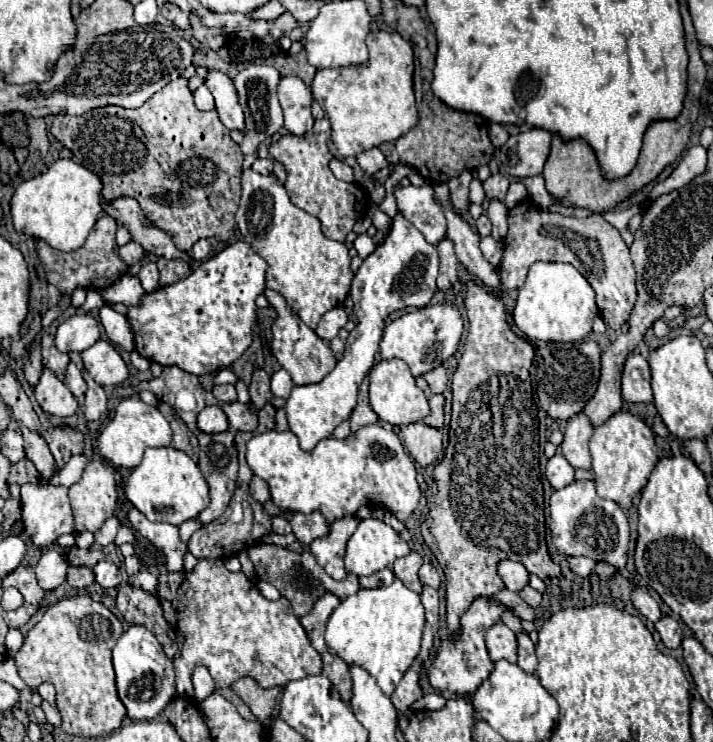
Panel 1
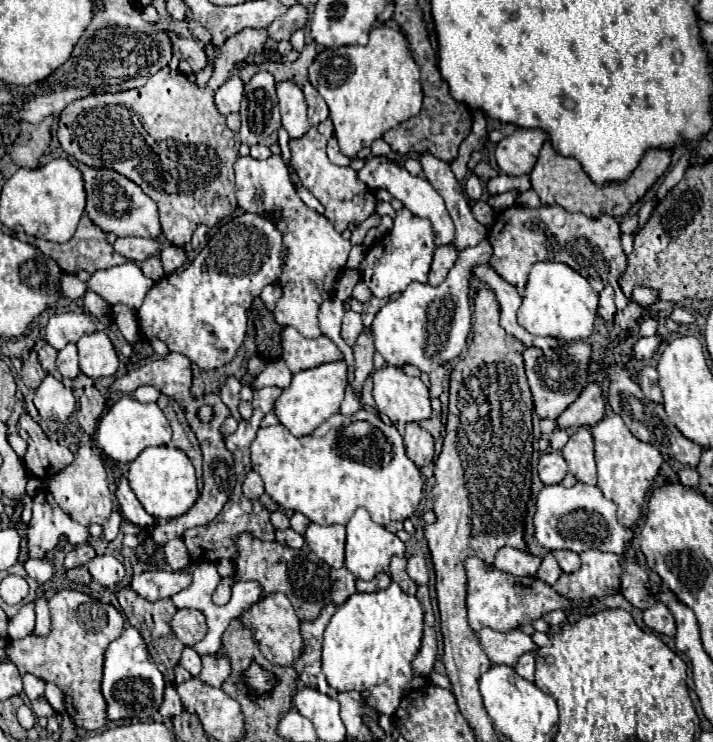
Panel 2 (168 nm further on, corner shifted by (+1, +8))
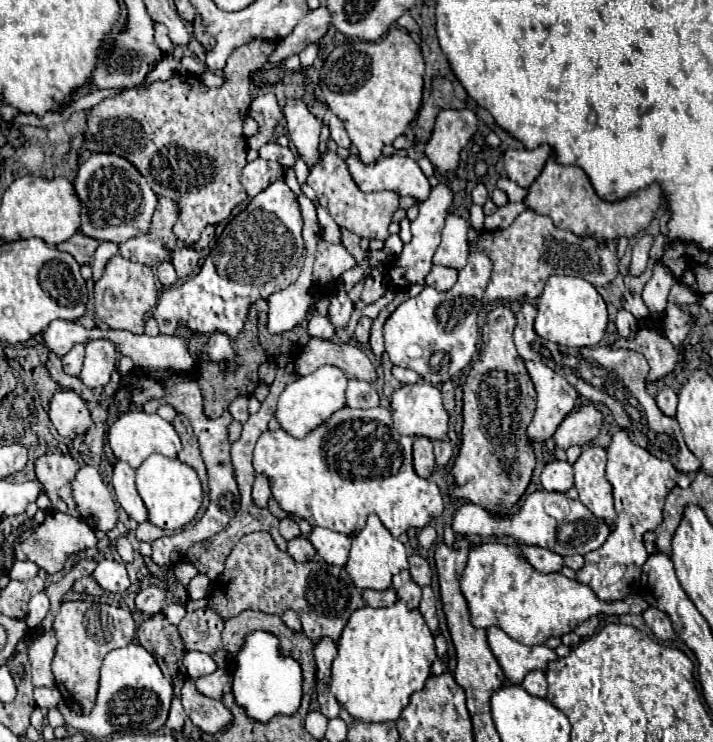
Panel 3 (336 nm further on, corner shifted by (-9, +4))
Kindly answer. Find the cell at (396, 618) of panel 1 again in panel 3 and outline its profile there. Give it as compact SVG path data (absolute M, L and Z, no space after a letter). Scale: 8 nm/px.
M404 600L386 608L362 606L350 616L338 640L330 690L352 718L364 722L396 720L410 696L424 688L434 660L438 660L434 636L420 610L410 610Z

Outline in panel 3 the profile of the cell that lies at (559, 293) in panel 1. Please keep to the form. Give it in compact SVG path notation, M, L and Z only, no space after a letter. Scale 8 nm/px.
M550 276L538 298L534 330L540 338L562 346L596 346L606 332L608 312L598 290L578 276Z

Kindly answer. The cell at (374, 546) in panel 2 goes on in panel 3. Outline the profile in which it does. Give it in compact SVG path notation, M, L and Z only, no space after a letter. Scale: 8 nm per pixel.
M376 514L368 516L368 522L362 532L352 536L352 548L350 548L350 558L346 564L346 572L350 574L352 582L364 590L364 588L374 588L374 590L386 590L392 586L392 576L398 574L400 570L408 568L408 550L406 546L394 538L380 518Z

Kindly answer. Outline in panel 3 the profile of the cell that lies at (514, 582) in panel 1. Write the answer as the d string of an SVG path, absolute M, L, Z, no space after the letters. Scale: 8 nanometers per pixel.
M520 546L520 556L538 572L542 574L550 574L550 572L560 572L564 562L562 562L562 556L552 552L552 550L546 550L546 548L540 548L540 546Z

